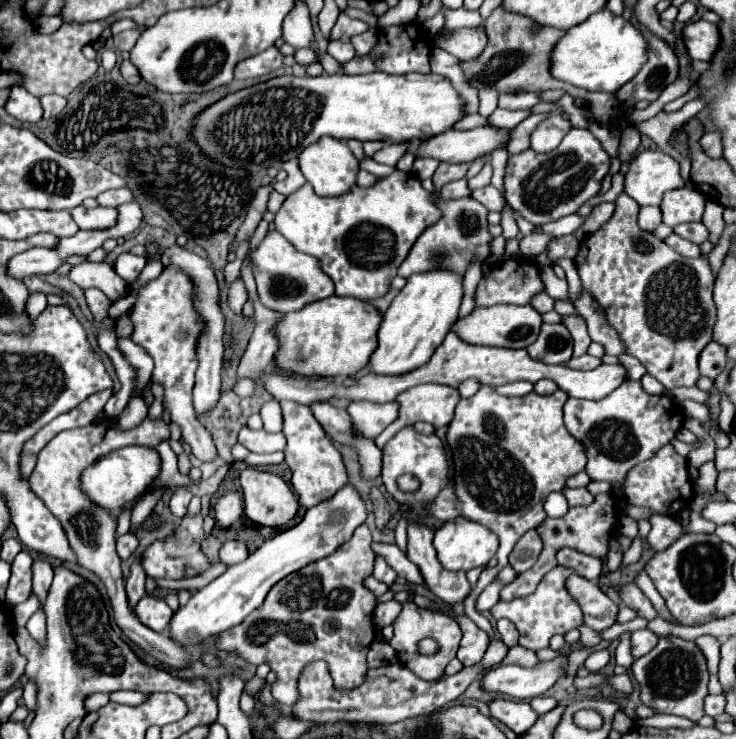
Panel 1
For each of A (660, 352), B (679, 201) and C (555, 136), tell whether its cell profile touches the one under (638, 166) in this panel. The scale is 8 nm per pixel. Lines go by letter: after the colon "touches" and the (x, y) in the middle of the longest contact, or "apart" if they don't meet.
A: touches (632, 199)
B: touches (667, 190)
C: apart

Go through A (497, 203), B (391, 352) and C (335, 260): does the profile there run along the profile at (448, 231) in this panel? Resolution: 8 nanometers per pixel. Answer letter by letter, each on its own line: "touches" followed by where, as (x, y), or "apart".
A: touches (479, 203)
B: touches (434, 269)
C: touches (422, 233)

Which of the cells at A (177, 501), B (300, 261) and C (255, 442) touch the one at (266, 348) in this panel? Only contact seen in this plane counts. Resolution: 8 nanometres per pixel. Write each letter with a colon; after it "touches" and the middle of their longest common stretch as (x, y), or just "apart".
A: apart
B: touches (256, 291)
C: apart

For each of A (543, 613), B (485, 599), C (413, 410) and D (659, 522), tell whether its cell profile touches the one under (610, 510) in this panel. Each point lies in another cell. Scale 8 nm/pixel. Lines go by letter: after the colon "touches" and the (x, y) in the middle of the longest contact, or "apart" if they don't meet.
A: touches (530, 593)
B: touches (500, 591)
C: apart
D: apart

